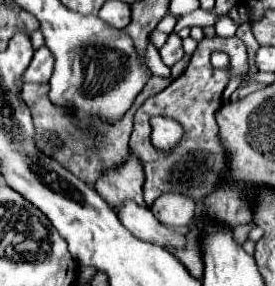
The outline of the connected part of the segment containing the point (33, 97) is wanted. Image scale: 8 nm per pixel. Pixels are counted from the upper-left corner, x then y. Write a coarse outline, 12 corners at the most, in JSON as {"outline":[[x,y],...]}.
{"outline":[[152,76],[121,123],[99,134],[51,103],[48,84],[24,84],[37,147],[79,179],[127,159],[133,117],[172,80]]}

